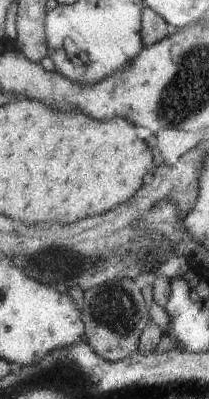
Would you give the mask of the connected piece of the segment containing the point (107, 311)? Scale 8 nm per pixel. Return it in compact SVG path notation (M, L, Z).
M133 279L111 280L83 291L82 324L84 341L94 354L116 362L136 351L139 335L148 323L147 305Z

